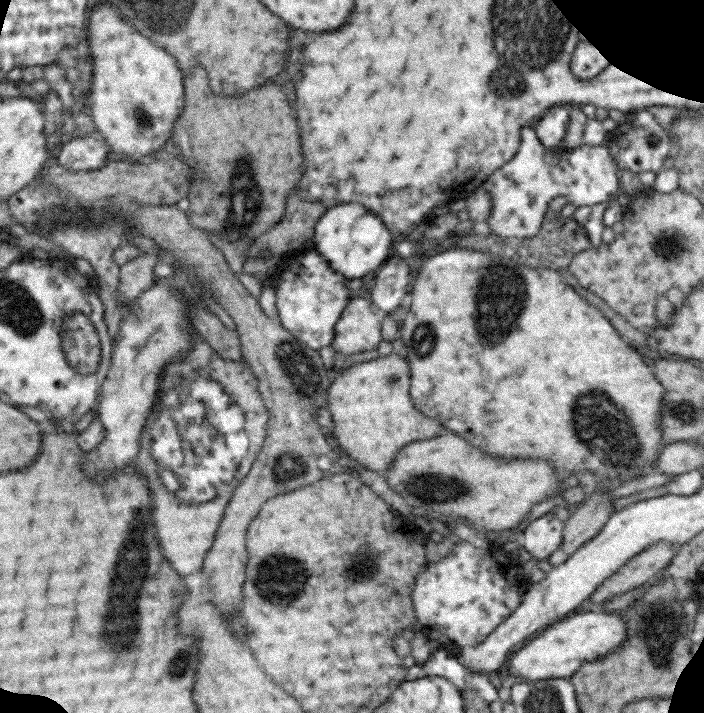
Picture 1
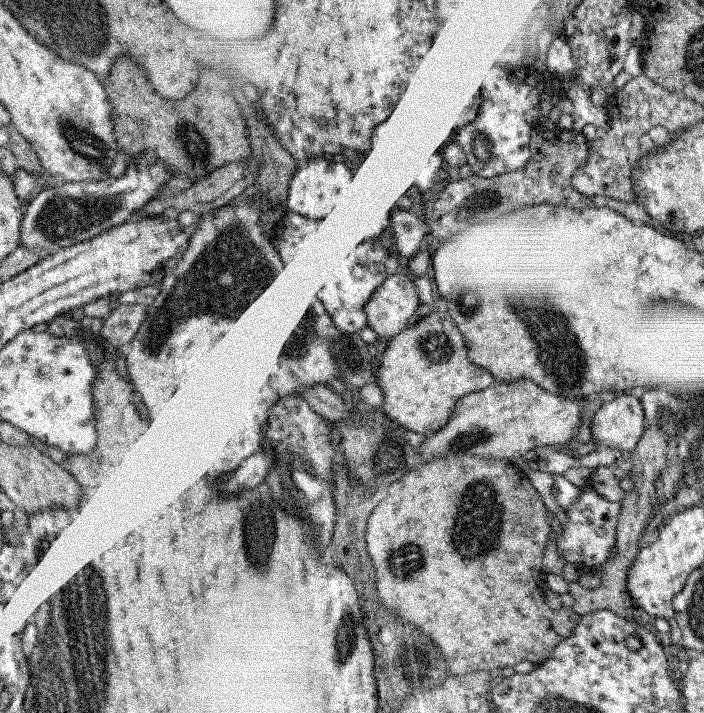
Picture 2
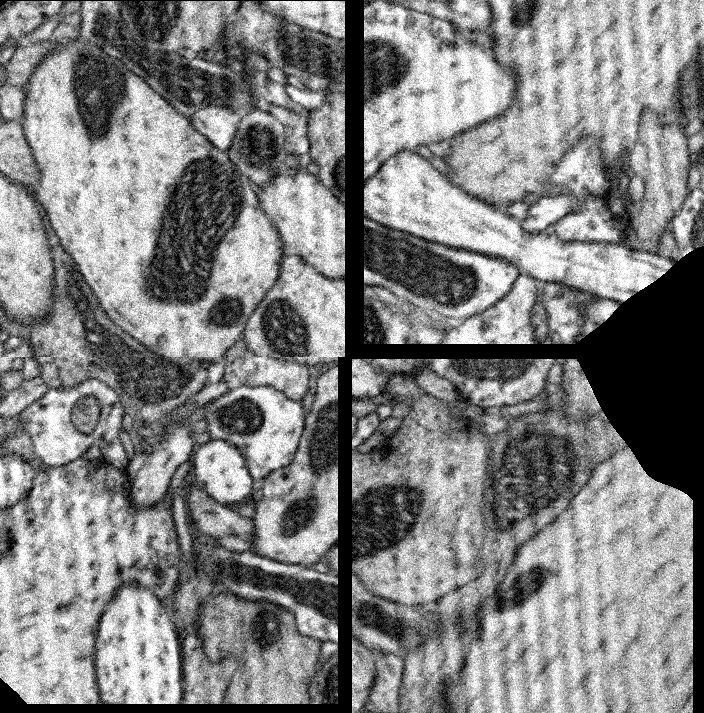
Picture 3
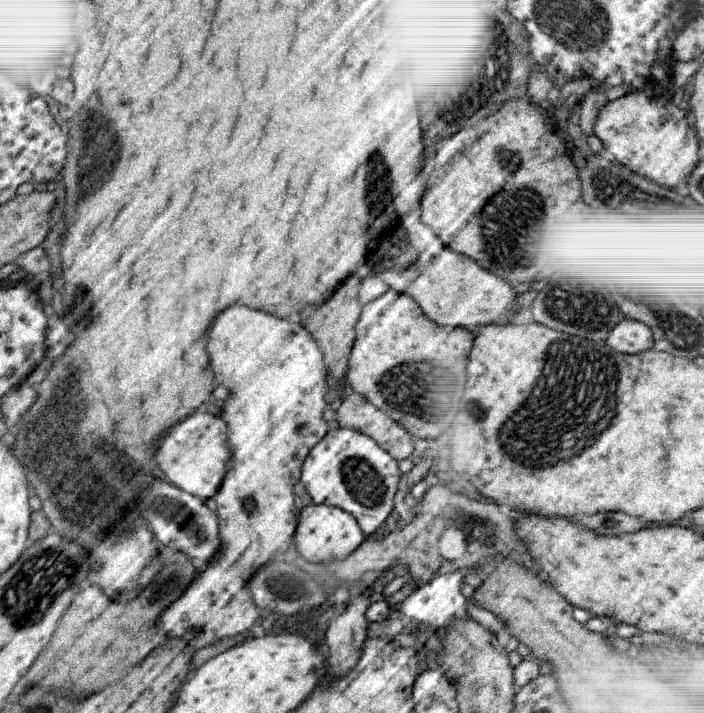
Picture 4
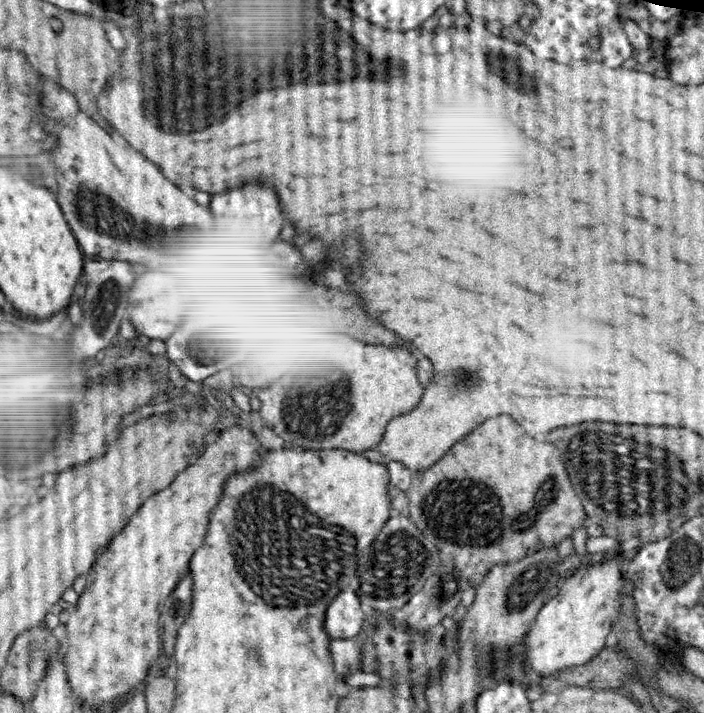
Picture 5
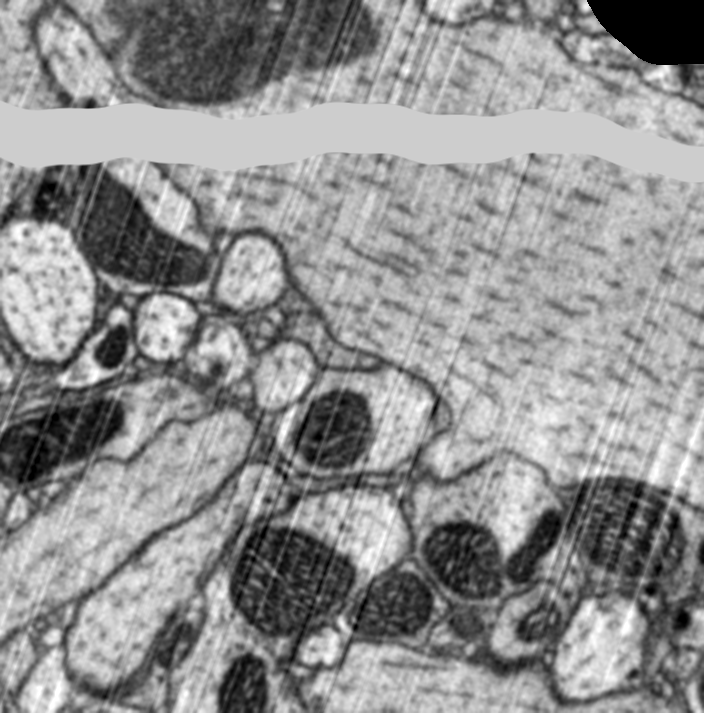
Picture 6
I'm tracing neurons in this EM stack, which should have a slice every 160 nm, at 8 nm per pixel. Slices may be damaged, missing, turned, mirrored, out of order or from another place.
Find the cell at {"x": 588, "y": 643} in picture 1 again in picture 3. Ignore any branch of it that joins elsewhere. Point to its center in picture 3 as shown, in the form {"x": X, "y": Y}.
{"x": 337, "y": 5}

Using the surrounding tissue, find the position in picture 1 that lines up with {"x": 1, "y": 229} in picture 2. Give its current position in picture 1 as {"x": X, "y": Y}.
{"x": 31, "y": 151}

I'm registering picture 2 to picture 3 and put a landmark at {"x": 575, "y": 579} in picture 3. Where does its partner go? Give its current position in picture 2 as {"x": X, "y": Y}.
{"x": 321, "y": 637}

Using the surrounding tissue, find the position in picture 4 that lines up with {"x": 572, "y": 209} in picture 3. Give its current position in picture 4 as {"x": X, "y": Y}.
{"x": 66, "y": 307}

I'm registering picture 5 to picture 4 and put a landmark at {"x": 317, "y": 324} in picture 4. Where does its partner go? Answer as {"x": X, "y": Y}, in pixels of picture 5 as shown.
{"x": 383, "y": 308}

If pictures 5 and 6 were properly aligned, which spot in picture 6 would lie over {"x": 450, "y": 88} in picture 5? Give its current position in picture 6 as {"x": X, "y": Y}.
{"x": 488, "y": 94}

